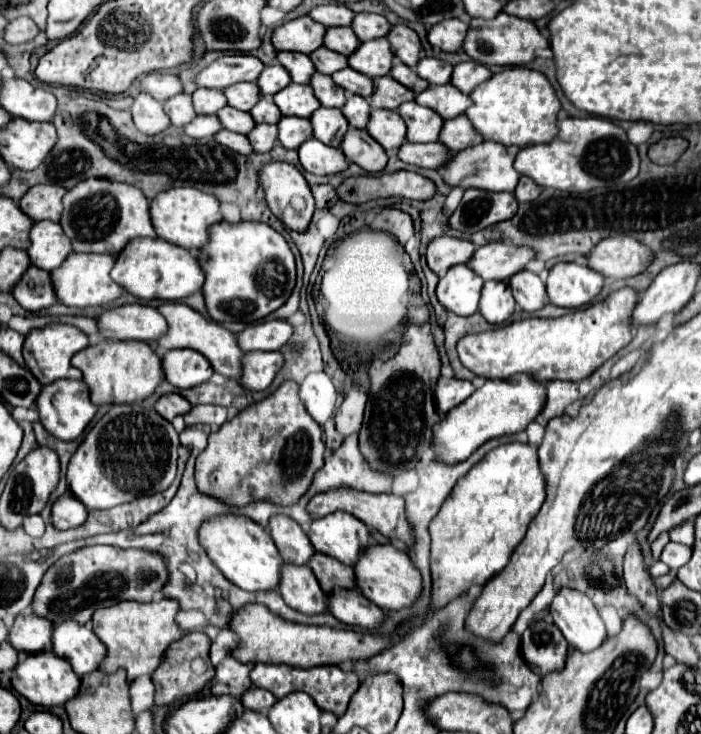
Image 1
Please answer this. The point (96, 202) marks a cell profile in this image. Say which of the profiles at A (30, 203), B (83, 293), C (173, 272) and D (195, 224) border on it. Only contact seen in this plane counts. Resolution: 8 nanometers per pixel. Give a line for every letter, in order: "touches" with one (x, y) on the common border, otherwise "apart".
A: touches (61, 206)
B: touches (94, 252)
C: touches (132, 240)
D: touches (150, 219)

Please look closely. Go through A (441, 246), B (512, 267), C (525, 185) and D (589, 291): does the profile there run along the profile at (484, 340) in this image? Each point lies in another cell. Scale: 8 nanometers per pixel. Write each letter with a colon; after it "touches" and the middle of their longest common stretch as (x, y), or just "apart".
A: apart
B: apart
C: apart
D: touches (584, 305)

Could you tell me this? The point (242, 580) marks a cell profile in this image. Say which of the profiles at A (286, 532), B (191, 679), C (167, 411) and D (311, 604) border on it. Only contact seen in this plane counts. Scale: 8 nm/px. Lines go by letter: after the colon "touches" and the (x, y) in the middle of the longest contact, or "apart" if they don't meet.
A: touches (274, 544)
B: apart
C: apart
D: touches (279, 575)

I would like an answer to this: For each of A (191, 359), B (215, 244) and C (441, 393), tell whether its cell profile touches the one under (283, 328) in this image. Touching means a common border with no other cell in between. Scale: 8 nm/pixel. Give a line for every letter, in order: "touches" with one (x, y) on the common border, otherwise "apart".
A: apart
B: touches (255, 322)
C: apart

